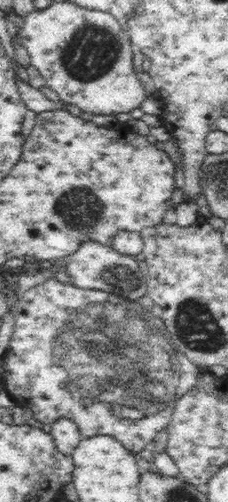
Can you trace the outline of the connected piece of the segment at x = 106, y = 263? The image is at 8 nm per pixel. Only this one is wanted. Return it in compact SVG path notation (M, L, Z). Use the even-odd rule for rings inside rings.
M94 240L86 241L80 245L76 252L68 256L65 271L70 275L71 284L86 290L102 290L114 292L114 286L106 282L106 272L112 268L126 268L138 270L139 262L134 256L118 252L111 245L104 245Z

